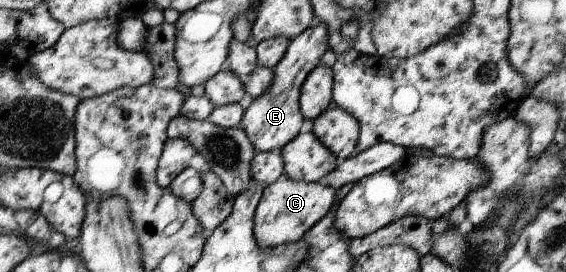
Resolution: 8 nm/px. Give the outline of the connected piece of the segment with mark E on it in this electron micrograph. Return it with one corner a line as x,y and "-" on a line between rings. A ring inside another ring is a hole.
317,21
307,31
291,40
287,54
279,64
272,69
274,77
268,89
256,99
248,100
244,115
239,126
247,133
257,153
275,151
289,144
301,130
303,116
299,110
299,88
305,82
306,76
319,66
322,56
329,49
329,32
327,25

